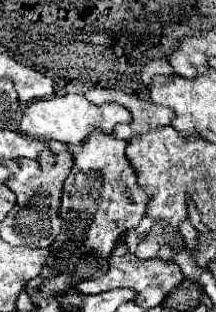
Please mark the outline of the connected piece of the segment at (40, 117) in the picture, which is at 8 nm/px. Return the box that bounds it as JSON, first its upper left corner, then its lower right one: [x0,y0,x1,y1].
[19,94,131,146]

